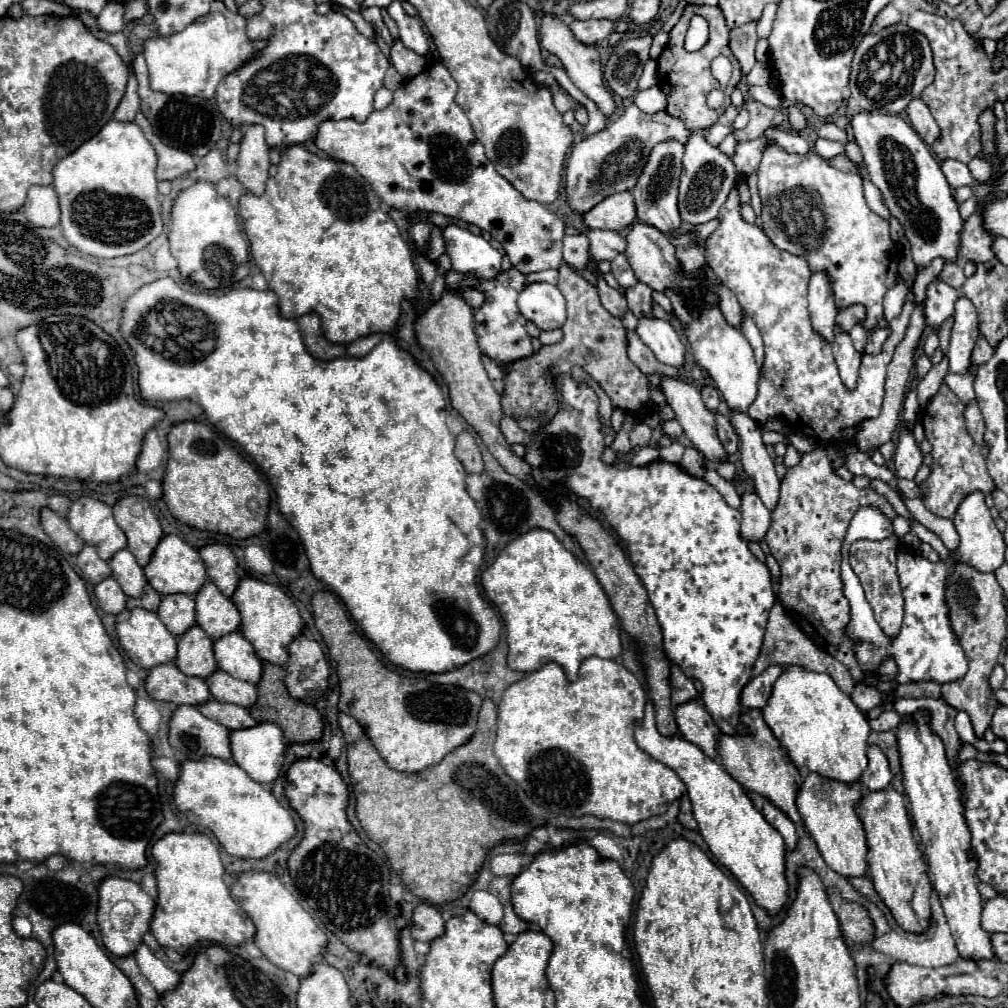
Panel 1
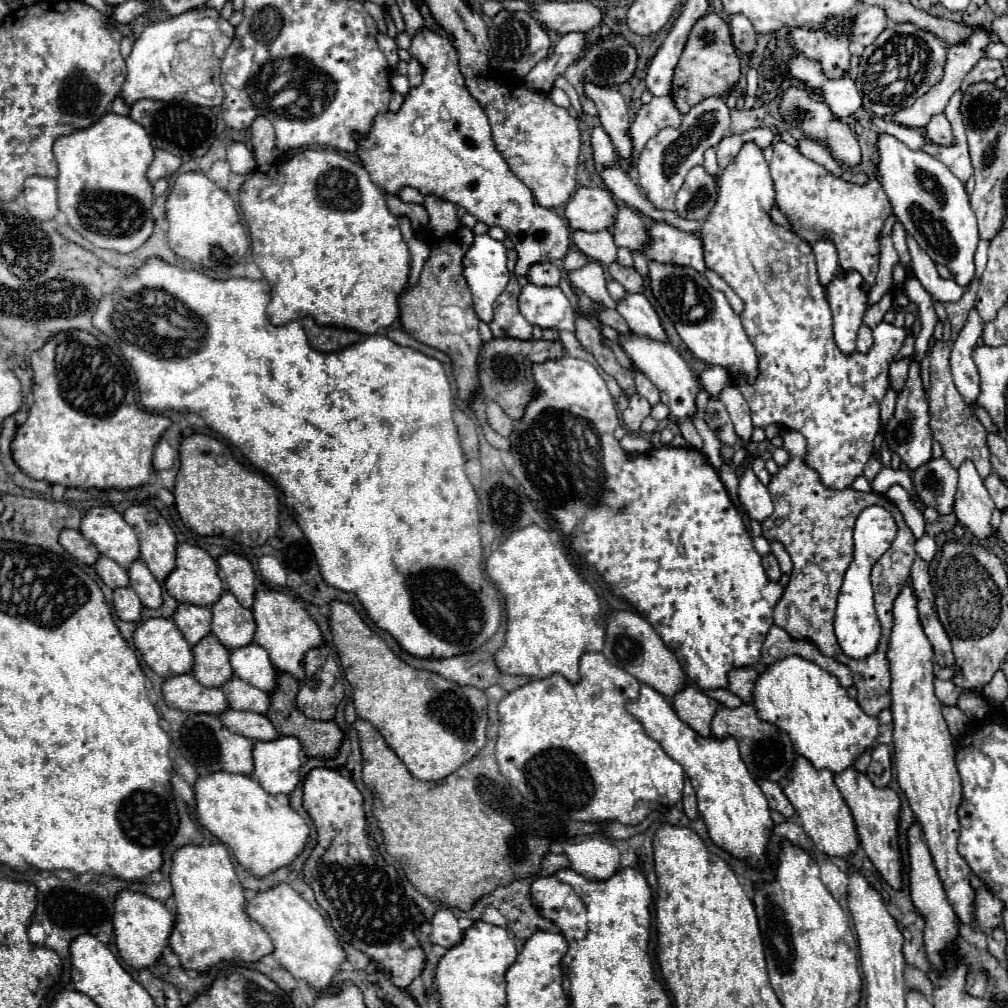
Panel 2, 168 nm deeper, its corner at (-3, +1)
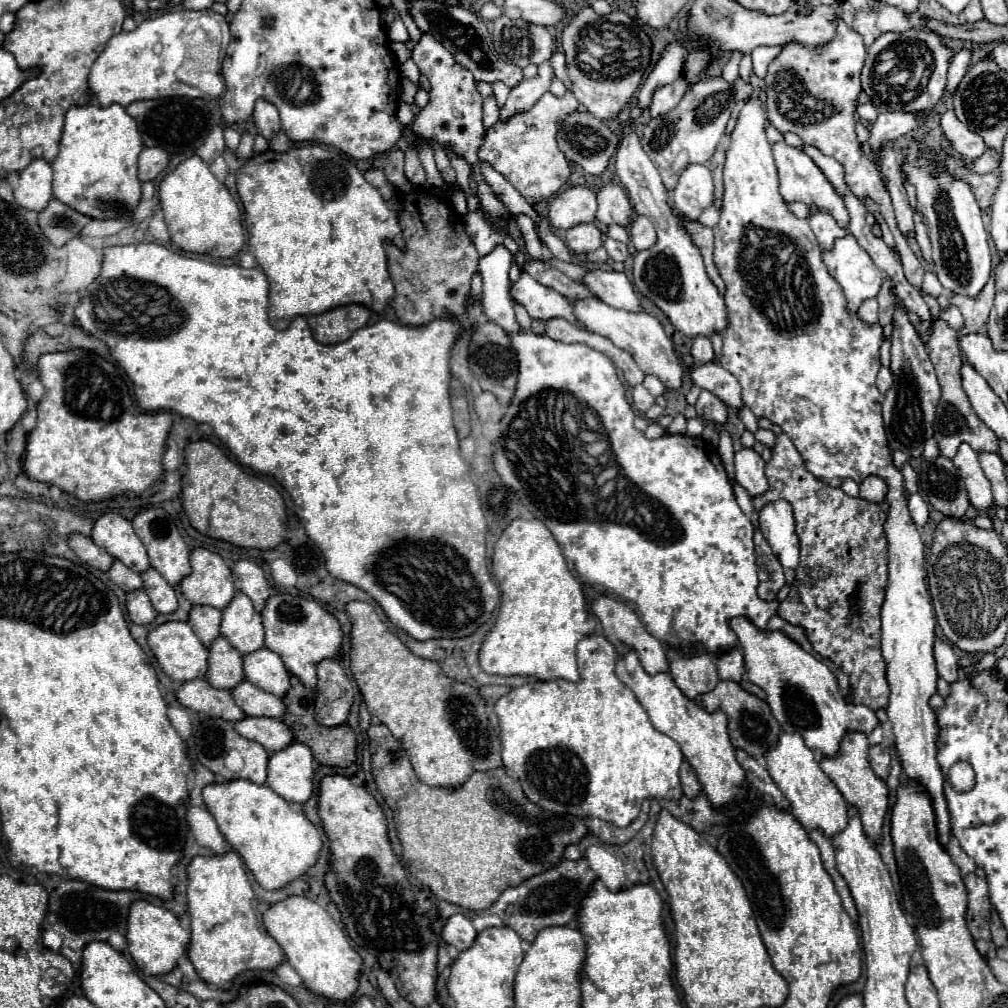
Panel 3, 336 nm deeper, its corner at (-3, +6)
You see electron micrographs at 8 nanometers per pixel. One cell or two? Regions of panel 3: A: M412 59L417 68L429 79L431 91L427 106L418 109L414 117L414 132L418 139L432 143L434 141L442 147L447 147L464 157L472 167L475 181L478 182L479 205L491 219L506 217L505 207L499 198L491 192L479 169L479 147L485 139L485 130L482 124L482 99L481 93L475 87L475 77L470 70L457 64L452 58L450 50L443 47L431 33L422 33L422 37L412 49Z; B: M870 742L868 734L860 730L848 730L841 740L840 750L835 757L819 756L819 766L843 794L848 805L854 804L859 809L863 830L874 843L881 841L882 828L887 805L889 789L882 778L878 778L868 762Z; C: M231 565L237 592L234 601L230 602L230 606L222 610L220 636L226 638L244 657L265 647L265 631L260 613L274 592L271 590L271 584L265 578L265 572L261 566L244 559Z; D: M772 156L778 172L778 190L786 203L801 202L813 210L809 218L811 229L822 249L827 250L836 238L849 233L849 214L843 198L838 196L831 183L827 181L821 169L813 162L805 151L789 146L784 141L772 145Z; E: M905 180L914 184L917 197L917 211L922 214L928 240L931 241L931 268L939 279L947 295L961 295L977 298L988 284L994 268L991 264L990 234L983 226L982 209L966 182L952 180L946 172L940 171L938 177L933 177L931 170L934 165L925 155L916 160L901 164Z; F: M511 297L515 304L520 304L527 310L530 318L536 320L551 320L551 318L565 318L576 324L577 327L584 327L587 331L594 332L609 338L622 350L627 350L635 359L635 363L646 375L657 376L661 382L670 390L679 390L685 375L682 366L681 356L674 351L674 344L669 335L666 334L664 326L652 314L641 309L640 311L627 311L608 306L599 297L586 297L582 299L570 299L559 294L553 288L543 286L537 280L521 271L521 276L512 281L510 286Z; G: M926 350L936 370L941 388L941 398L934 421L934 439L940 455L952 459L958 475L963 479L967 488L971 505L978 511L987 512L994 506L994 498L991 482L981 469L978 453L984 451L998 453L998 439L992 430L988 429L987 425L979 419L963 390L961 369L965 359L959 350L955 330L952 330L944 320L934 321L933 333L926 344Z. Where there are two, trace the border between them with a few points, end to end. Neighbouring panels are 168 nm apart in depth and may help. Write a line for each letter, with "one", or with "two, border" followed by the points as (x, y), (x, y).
A: one
B: one
C: two, border (237, 591), (242, 591), (249, 598), (253, 607), (260, 612)
D: two, border (813, 210), (827, 211), (841, 226), (845, 227)
E: one
F: two, border (570, 300), (571, 312), (581, 325)
G: two, border (978, 452), (968, 443), (963, 442), (956, 449), (952, 459)

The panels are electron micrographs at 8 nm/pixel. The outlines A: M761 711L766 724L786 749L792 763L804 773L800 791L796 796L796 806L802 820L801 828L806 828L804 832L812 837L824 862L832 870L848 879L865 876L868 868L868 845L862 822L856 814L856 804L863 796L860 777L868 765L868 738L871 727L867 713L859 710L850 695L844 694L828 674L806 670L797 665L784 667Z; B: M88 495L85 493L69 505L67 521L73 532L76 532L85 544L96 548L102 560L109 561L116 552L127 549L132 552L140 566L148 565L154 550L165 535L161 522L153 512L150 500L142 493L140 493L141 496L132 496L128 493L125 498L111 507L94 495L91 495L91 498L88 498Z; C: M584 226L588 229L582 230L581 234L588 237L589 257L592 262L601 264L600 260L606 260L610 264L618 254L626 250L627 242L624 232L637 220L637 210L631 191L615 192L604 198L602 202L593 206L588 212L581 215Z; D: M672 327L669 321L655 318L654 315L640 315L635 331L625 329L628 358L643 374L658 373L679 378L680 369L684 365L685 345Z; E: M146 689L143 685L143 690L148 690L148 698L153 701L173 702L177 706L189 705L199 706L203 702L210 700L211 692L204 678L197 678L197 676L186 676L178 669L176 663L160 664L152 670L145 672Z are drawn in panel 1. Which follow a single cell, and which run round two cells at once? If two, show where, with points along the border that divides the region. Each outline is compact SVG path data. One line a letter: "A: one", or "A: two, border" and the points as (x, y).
A: two, border (804, 774), (809, 771), (815, 771), (826, 777), (838, 779), (846, 783), (859, 781)
B: two, border (113, 507), (113, 518), (125, 533), (127, 548)
C: two, border (588, 229), (601, 228), (623, 232)
D: two, border (635, 330), (639, 339), (658, 360), (675, 366), (679, 370)
E: one

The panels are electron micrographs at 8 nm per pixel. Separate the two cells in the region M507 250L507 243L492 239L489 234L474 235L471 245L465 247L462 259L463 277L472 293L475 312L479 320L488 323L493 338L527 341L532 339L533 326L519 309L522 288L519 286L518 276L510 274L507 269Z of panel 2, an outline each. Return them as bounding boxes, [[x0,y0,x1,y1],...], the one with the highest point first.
[[462,234,510,323],[488,274,533,339]]

